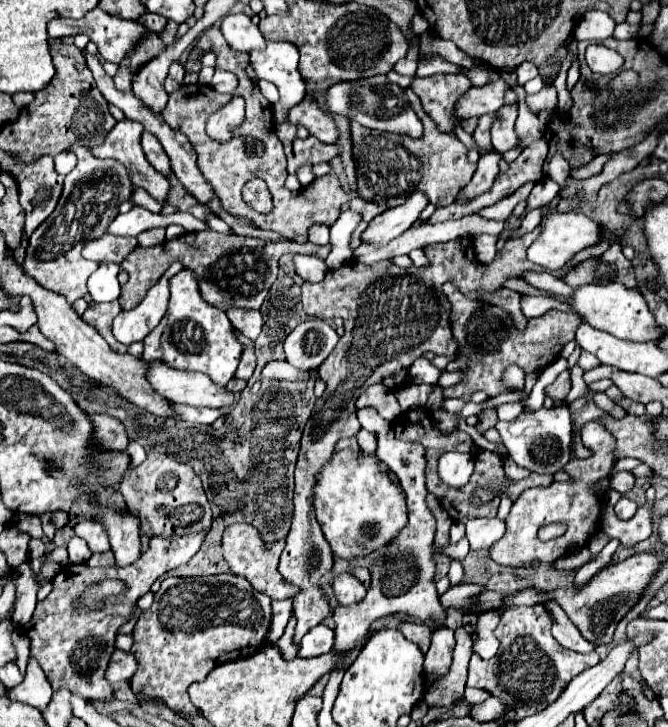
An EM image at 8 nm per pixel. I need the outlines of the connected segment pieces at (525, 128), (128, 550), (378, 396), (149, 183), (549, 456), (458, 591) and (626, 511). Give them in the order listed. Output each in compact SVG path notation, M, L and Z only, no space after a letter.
M523 85L513 87L513 91L517 93L517 101L519 101L519 117L517 117L517 123L515 123L515 131L517 131L519 139L521 141L537 141L537 139L541 139L545 126L539 121L537 115L533 115L527 109L527 105L525 105L527 93L525 93Z
M101 509L103 525L111 539L111 551L115 553L115 565L125 567L141 557L139 521L131 513L119 515L109 509Z
M373 385L367 391L363 391L361 397L357 399L355 407L357 409L373 407L373 409L377 409L377 413L383 419L389 419L389 421L393 421L393 419L397 419L401 415L401 409L399 409L399 403L395 399L395 393L391 393L383 385Z
M123 119L111 129L103 145L93 149L93 155L101 159L111 157L121 161L127 167L133 185L143 187L155 201L163 203L169 191L169 181L165 175L157 173L153 165L145 159L141 149L141 133L143 129L141 125L137 125L137 121Z
M567 407L537 409L533 413L523 411L515 421L501 421L495 425L501 435L503 445L507 447L511 459L529 471L535 473L557 473L571 459L571 413Z
M457 585L451 587L443 597L441 597L441 605L443 607L455 607L455 609L465 609L473 597L479 595L483 587L479 585Z
M621 497L619 503L615 505L615 515L619 519L631 519L635 515L635 511L637 511L637 503L627 499L627 497Z

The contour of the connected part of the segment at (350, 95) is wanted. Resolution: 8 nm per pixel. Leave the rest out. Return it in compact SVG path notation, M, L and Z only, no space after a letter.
M375 75L371 79L333 85L327 91L327 109L331 113L339 113L339 115L349 117L351 121L357 121L367 129L401 133L401 135L407 135L413 139L421 137L421 133L423 133L421 119L415 115L409 101L405 99L405 91L397 83L391 83L385 75Z

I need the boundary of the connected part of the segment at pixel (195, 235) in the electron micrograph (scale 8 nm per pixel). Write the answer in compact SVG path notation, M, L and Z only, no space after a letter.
M193 231L185 233L177 239L165 241L157 247L137 247L121 267L129 273L129 281L121 287L123 293L119 297L119 303L125 311L135 309L147 295L147 291L161 279L161 275L169 269L173 261L183 263L185 269L191 269L197 277L201 297L209 305L217 305L221 311L227 309L259 309L263 299L267 297L271 285L277 279L279 273L279 259L281 255L299 255L299 253L313 253L321 259L327 259L329 247L319 247L313 243L291 243L285 239L269 241L269 239L253 239L253 237L241 237L231 233L217 233L217 231Z

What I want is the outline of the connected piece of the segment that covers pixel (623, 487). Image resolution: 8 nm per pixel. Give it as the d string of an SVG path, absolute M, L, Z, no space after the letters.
M615 471L611 475L611 483L609 483L611 489L615 489L619 495L625 495L627 491L631 491L635 487L635 477L633 473L629 471Z

